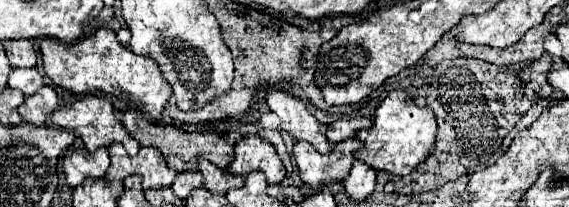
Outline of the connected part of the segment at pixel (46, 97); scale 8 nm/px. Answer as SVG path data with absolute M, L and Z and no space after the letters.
M42 87L36 95L30 95L26 97L26 101L18 107L18 113L20 117L26 121L26 123L32 123L32 125L44 125L46 123L46 117L58 107L58 95L52 87Z

